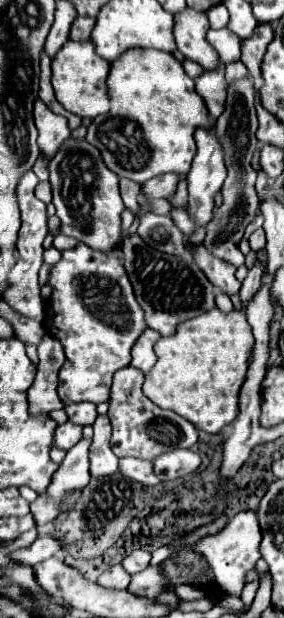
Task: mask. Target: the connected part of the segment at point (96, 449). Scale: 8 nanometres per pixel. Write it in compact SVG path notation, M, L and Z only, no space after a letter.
M98 416L94 422L94 438L90 446L92 476L110 476L118 472L118 458L110 450L110 422L108 416Z

